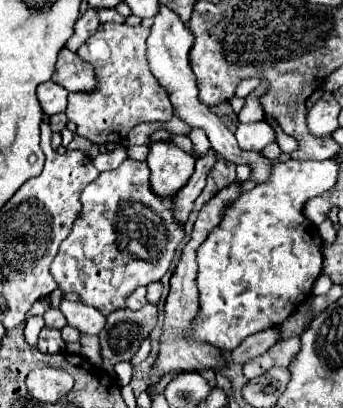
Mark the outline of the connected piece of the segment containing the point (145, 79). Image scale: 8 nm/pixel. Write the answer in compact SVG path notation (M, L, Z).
M106 22L78 48L78 56L88 62L96 74L96 90L70 92L68 96L66 116L78 126L78 136L84 136L98 146L106 142L122 144L136 124L152 120L168 122L172 118L172 102L168 102L168 94L164 94L160 82L152 78L146 60L148 34L150 30L144 26Z

